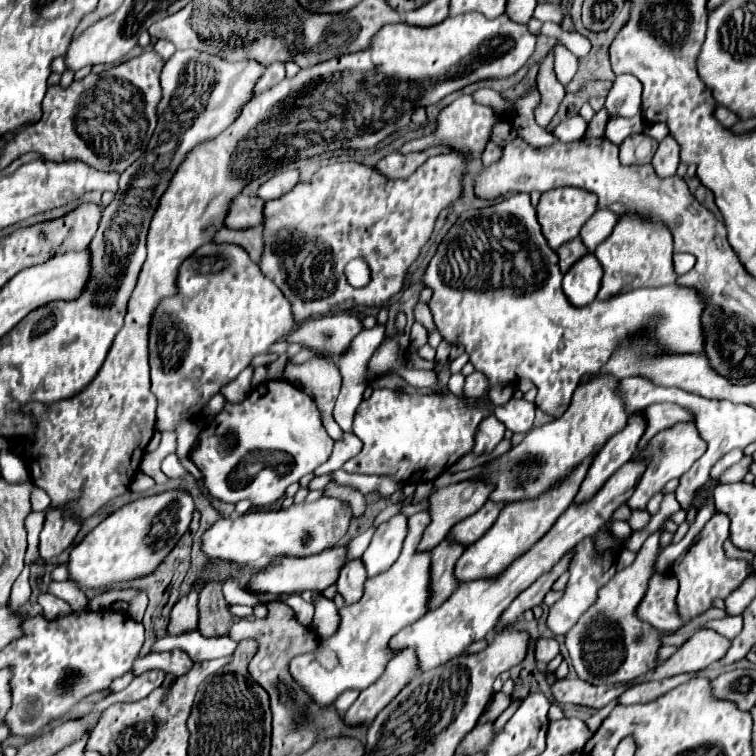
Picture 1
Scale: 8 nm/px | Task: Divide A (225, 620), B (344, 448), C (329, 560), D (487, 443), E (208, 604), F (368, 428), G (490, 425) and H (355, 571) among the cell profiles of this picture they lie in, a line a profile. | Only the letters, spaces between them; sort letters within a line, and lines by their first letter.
A E
B
C
D G
F
H

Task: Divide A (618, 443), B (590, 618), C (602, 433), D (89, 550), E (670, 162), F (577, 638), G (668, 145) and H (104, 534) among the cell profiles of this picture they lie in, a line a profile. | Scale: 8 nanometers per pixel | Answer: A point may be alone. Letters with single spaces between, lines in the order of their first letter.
A
B F
C
D H
E G

